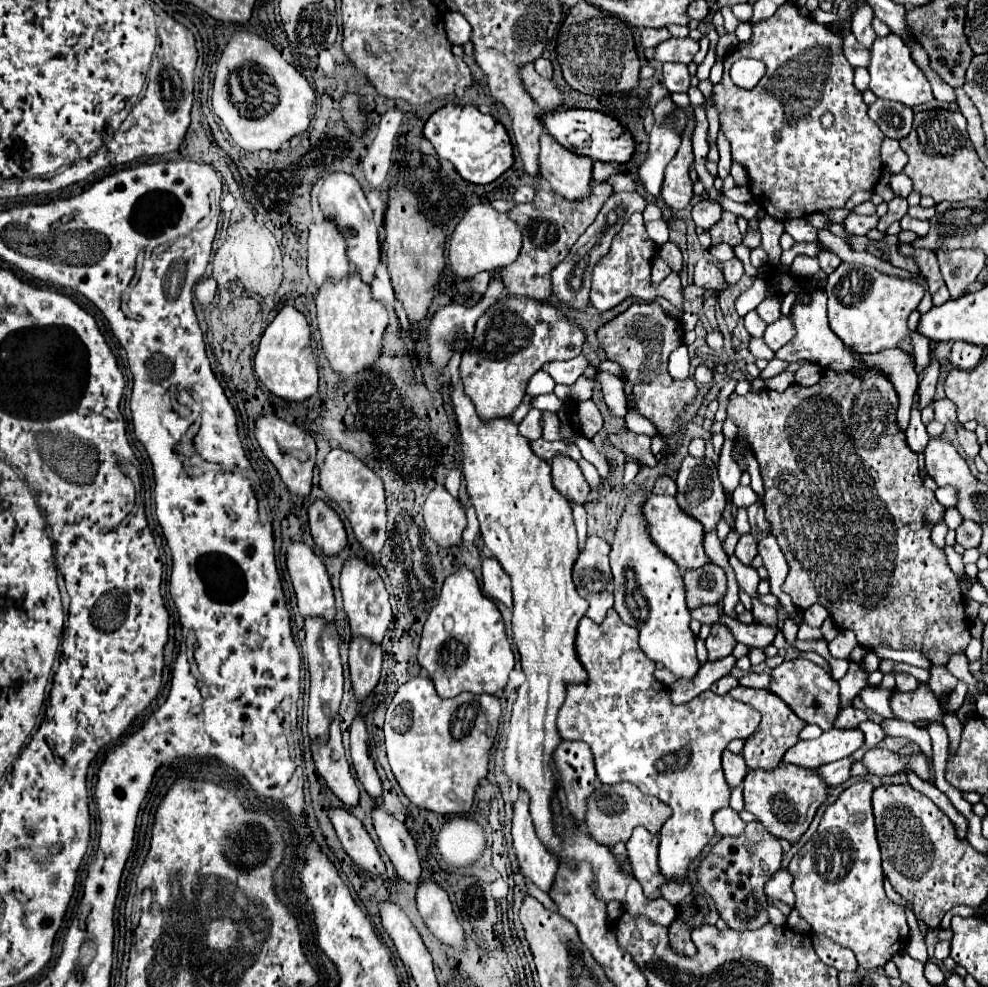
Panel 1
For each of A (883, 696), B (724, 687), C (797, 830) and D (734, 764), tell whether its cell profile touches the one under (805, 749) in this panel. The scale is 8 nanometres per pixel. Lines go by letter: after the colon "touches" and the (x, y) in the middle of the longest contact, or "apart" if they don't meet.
A: apart
B: apart
C: touches (798, 765)
D: apart

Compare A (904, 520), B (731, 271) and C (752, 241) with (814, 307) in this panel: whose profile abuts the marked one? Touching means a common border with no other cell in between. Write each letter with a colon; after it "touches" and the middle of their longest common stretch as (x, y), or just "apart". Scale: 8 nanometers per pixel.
A: touches (846, 371)
B: apart
C: apart

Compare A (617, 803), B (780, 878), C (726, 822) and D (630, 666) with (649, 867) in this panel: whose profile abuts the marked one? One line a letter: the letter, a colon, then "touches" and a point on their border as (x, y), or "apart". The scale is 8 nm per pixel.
A: touches (644, 828)
B: apart
C: apart
D: touches (658, 865)

